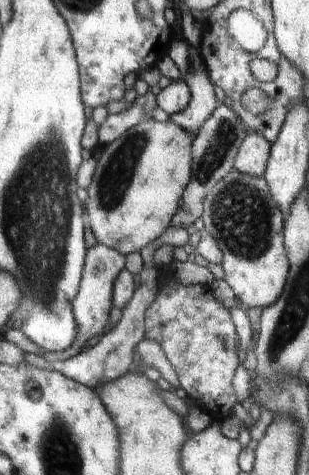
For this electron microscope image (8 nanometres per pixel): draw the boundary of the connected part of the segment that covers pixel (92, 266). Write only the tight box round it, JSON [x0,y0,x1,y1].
[43,243,126,365]

